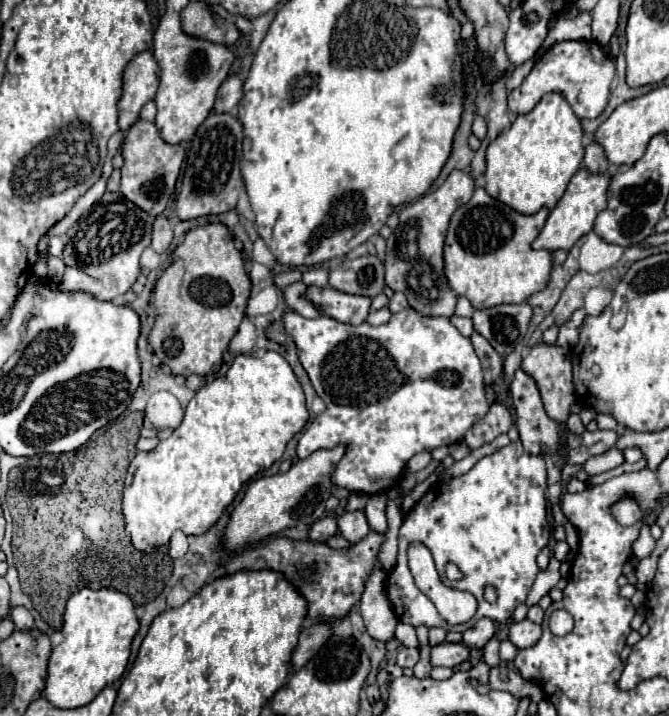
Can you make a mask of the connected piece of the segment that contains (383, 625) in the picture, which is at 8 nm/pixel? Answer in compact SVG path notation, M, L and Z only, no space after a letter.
M381 569L373 571L373 575L369 577L359 603L359 611L361 611L361 617L365 619L367 633L373 639L383 643L393 639L397 617L385 595L385 573Z

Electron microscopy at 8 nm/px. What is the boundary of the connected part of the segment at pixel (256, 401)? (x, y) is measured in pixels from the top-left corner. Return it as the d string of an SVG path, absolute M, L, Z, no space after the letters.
M267 351L263 357L237 355L223 379L215 379L197 391L171 437L159 441L153 451L137 453L133 459L133 481L125 483L123 489L123 515L135 549L153 551L159 545L167 545L177 529L185 535L207 533L235 501L243 485L281 459L287 441L305 427L307 419L303 389L291 365L279 353Z

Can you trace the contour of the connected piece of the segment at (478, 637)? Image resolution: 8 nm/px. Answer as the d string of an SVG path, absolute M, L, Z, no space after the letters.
M479 619L477 623L475 623L475 627L471 627L471 629L467 629L465 633L463 633L463 643L471 649L471 647L483 647L491 637L493 637L493 633L495 633L495 625L493 625L493 621L491 619Z

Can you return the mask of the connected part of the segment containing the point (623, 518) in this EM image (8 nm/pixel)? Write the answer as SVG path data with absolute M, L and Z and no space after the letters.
M621 499L619 503L615 503L611 507L611 511L621 525L633 525L635 521L641 519L641 509L639 509L637 503L633 503L633 499Z

